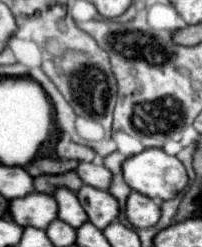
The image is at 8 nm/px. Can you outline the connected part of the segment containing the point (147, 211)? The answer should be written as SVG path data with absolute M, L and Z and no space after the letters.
M131 192L127 200L127 218L135 228L151 228L161 218L161 204L139 192Z

